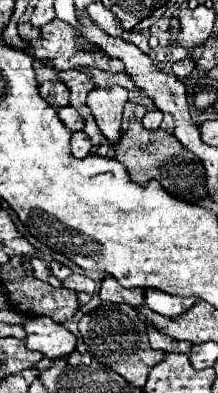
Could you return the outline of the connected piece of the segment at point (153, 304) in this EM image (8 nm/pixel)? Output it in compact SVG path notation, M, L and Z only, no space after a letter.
M153 289L145 291L145 305L151 311L167 315L167 317L185 313L187 309L191 309L195 305L195 301L197 299L193 299L193 297L175 297L175 295L165 295L163 291L153 291Z

